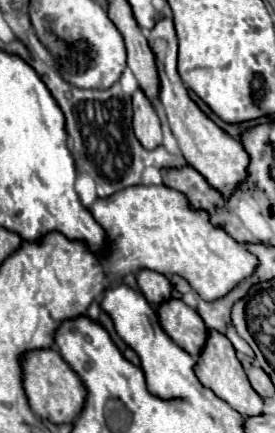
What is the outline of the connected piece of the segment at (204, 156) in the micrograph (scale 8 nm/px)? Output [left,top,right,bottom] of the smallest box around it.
[148,19,250,197]

